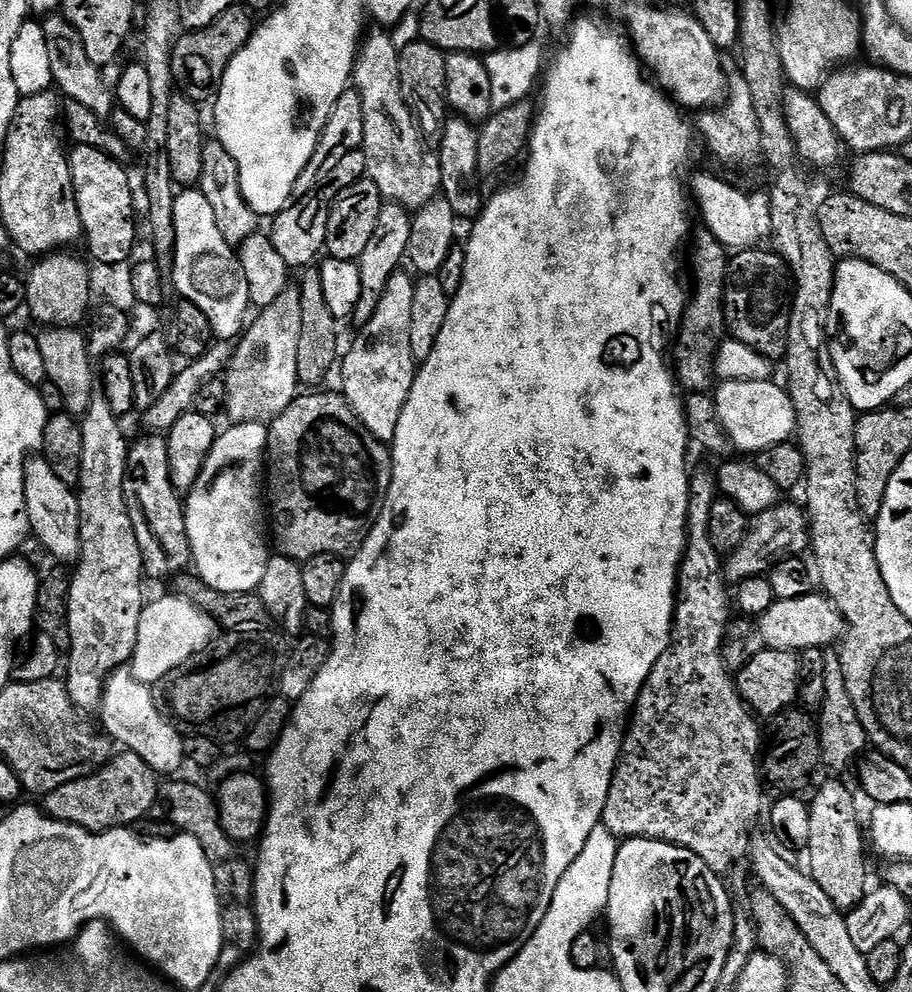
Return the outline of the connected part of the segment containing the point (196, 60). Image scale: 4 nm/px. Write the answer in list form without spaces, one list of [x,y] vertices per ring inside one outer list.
[[[240,2],[233,3],[232,7],[227,8],[218,19],[210,22],[210,26],[185,31],[176,39],[172,51],[172,79],[175,87],[189,100],[211,101],[220,90],[226,66],[230,66],[234,54],[238,54],[238,50],[246,46],[253,31],[253,13]]]

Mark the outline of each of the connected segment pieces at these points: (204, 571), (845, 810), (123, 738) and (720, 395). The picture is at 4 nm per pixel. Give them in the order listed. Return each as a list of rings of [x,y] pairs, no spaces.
[[[263,423],[228,426],[217,435],[198,482],[187,493],[184,517],[192,548],[191,563],[195,575],[216,594],[256,592],[262,574],[266,574],[270,540],[266,535],[262,473],[266,468],[267,446],[268,428]]]
[[[828,779],[832,780],[826,781],[808,804],[810,842],[806,849],[806,868],[815,884],[822,886],[826,898],[830,898],[836,908],[847,914],[864,901],[870,888],[868,864],[864,861],[866,832],[860,829],[856,821],[856,800],[851,790],[840,781],[843,779]]]
[[[117,670],[104,681],[104,696],[100,699],[98,717],[104,723],[103,731],[117,745],[123,746],[127,751],[138,754],[142,762],[146,762],[158,774],[176,774],[180,767],[185,767],[186,761],[183,754],[183,742],[185,737],[169,720],[160,712],[160,705],[156,703],[153,689],[149,685],[135,680],[128,670]]]
[[[723,381],[714,392],[714,416],[724,427],[733,449],[759,454],[767,448],[787,444],[796,431],[796,411],[787,391],[776,382]]]

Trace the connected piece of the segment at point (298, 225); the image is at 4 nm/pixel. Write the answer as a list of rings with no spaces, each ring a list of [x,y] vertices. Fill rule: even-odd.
[[[357,150],[344,155],[342,162],[338,162],[338,166],[334,166],[334,170],[330,170],[330,174],[326,178],[322,178],[311,192],[299,197],[295,202],[289,203],[287,208],[283,208],[274,217],[271,221],[272,229],[270,229],[272,245],[274,250],[278,250],[282,262],[288,264],[289,269],[304,270],[321,259],[322,253],[325,251],[328,212],[332,209],[332,201],[335,200],[336,193],[346,190],[346,186],[354,186],[354,182],[365,179],[367,170],[363,151]]]

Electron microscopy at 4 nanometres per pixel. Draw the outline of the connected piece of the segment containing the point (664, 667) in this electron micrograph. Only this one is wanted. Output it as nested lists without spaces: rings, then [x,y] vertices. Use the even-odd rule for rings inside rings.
[[[700,468],[691,473],[688,478],[688,541],[684,547],[684,559],[680,562],[680,574],[678,577],[678,599],[676,601],[676,615],[672,629],[672,640],[668,643],[668,649],[658,658],[654,670],[646,678],[646,682],[640,691],[640,697],[636,700],[634,711],[630,716],[630,723],[622,736],[620,759],[616,762],[616,773],[612,775],[610,790],[606,798],[606,806],[602,817],[603,827],[610,830],[610,834],[617,838],[643,838],[645,840],[665,840],[668,844],[676,844],[680,848],[690,850],[714,870],[714,874],[721,878],[728,878],[731,872],[736,872],[740,867],[745,867],[750,856],[750,837],[753,835],[752,827],[760,816],[760,807],[764,804],[765,785],[762,783],[762,740],[760,744],[760,728],[757,717],[753,715],[740,693],[736,690],[736,681],[733,673],[729,672],[724,664],[720,651],[724,635],[730,621],[734,616],[734,600],[730,595],[730,585],[724,579],[724,560],[718,554],[718,550],[712,541],[710,526],[712,525],[712,509],[718,503],[718,485],[716,472],[713,469]]]

